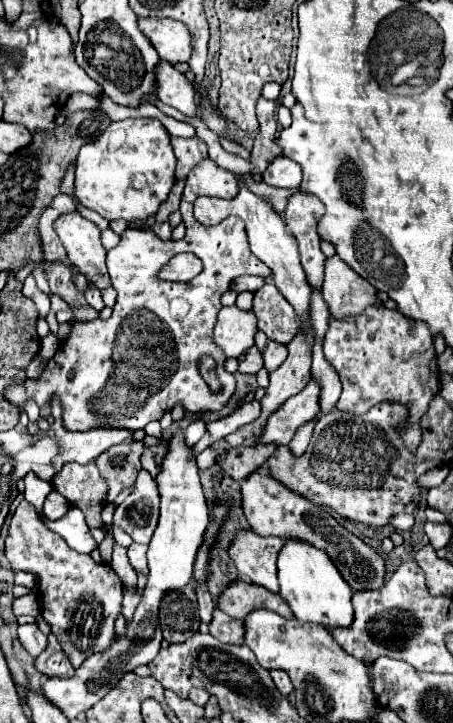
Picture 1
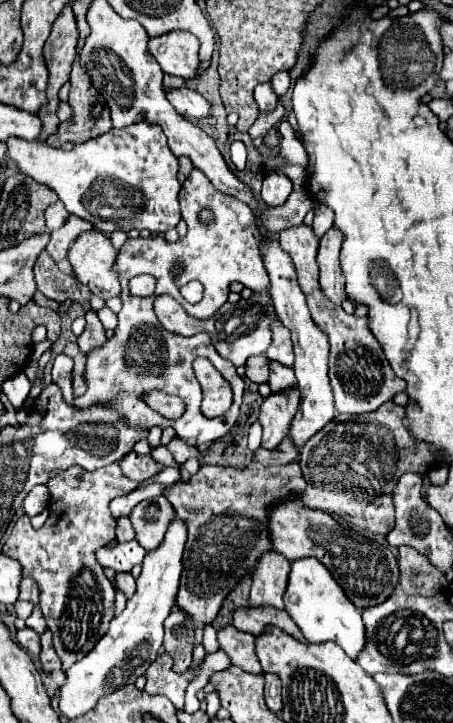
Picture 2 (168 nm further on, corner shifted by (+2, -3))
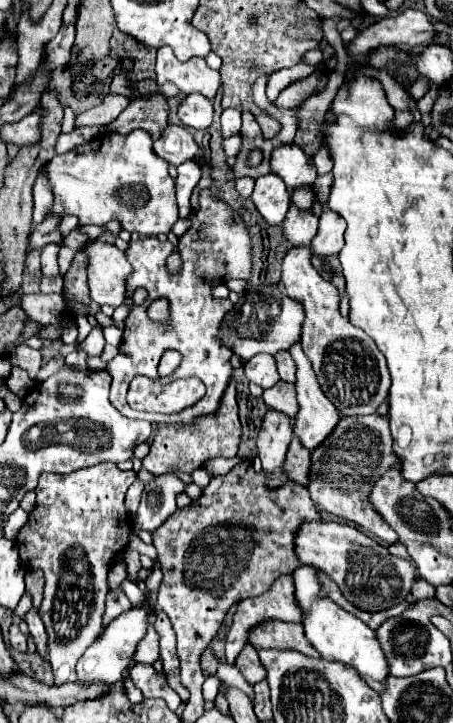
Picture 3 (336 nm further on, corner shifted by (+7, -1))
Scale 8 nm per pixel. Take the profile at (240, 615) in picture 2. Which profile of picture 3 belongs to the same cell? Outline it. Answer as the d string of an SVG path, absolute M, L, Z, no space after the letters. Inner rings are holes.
M273 621L271 625L259 625L249 637L255 649L293 649L307 657L319 657L317 649L307 641L303 625L285 625L283 621Z

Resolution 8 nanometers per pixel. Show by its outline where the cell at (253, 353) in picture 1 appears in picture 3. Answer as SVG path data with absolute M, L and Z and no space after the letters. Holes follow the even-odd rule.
M259 353L257 357L247 361L245 375L251 383L255 383L263 389L273 387L279 381L279 373L277 373L277 367L275 367L275 357Z

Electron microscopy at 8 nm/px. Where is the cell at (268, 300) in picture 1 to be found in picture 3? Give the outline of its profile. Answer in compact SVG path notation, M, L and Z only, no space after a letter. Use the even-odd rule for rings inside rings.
M277 353L275 361L279 367L281 379L287 383L295 383L295 361L293 361L293 357L289 353Z

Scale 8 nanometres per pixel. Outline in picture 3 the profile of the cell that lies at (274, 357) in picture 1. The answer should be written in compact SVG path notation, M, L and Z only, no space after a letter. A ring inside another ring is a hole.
M279 381L273 389L263 391L263 399L271 409L285 413L291 421L295 421L295 415L297 415L297 409L299 409L297 399L295 399L295 385Z

